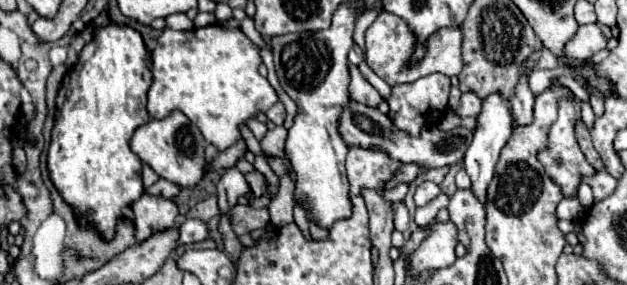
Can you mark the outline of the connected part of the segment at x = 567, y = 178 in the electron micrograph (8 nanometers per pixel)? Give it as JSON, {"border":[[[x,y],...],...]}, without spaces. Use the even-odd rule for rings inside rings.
{"border":[[[564,99],[564,103],[560,103],[560,111],[558,111],[558,119],[556,123],[550,127],[550,135],[548,135],[548,149],[540,153],[540,161],[544,163],[550,179],[554,183],[560,183],[562,187],[562,195],[568,197],[568,195],[574,195],[578,191],[578,185],[580,185],[580,179],[584,175],[594,175],[596,171],[588,165],[588,161],[584,159],[578,143],[576,143],[576,137],[574,137],[574,125],[576,125],[576,119],[580,119],[580,101],[570,101],[570,99]],[[556,159],[560,159],[562,163],[558,165]]]}

